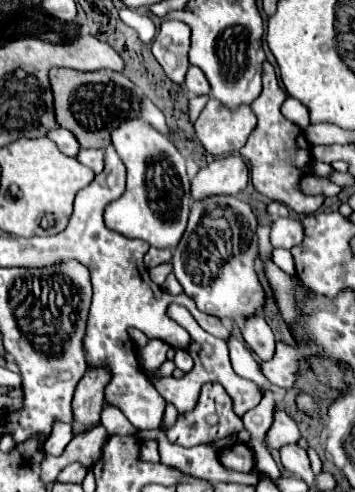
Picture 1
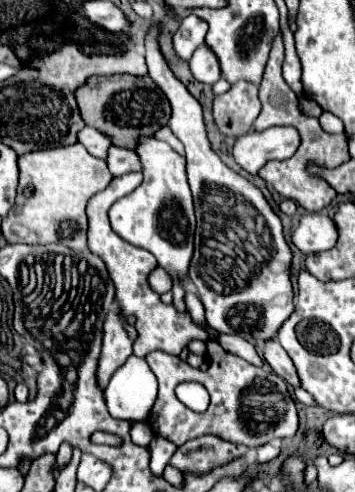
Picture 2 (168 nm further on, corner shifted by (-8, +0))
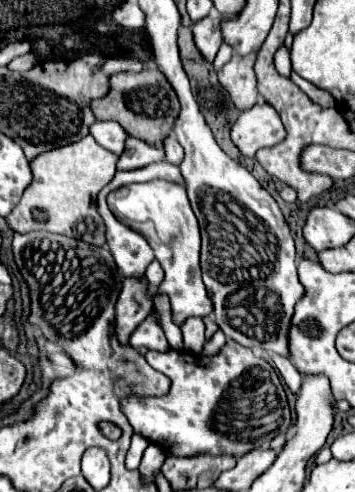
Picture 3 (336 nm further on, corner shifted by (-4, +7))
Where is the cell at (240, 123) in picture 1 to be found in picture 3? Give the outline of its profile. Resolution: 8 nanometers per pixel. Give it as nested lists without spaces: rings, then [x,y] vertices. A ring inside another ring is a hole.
[[[232,56],[232,60],[218,72],[220,86],[228,92],[230,102],[238,110],[248,110],[258,102],[256,92],[256,76],[254,76],[254,60],[252,56]]]

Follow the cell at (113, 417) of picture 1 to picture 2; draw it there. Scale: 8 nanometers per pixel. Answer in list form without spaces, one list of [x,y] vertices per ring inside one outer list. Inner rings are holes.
[[[138,421],[138,423],[134,425],[134,429],[132,429],[132,441],[134,441],[136,445],[148,447],[150,441],[152,441],[152,437],[154,437],[154,433],[150,431],[150,427],[148,427],[144,421]]]

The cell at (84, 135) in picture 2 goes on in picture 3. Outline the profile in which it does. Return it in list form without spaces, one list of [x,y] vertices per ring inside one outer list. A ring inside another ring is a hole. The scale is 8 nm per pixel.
[[[94,122],[90,126],[90,134],[102,148],[106,148],[114,154],[120,154],[124,150],[124,140],[128,136],[124,132],[124,128],[120,128],[120,124],[116,124],[116,122]]]

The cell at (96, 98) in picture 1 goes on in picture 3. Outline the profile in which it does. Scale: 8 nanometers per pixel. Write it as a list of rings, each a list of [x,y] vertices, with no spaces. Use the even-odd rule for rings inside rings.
[[[158,68],[114,74],[110,78],[108,96],[92,100],[90,106],[96,120],[114,120],[128,132],[128,136],[136,136],[154,148],[162,148],[162,140],[172,130],[172,124],[180,112],[176,92]]]

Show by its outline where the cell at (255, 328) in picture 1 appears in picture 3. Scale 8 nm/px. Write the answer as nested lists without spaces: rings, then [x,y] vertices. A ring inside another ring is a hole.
[[[274,354],[274,356],[272,356],[272,362],[274,362],[274,366],[280,370],[280,374],[282,374],[284,382],[288,384],[288,388],[290,388],[294,394],[298,394],[298,390],[300,390],[300,386],[302,386],[302,376],[300,376],[300,372],[296,370],[296,366],[294,366],[286,356],[280,356],[280,354]]]

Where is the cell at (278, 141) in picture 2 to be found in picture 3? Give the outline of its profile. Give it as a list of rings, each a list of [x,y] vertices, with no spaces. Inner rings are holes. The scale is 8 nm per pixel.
[[[260,102],[238,116],[230,134],[236,148],[246,158],[254,158],[260,148],[280,144],[286,138],[286,128],[280,120],[280,114],[276,114],[270,104]]]

